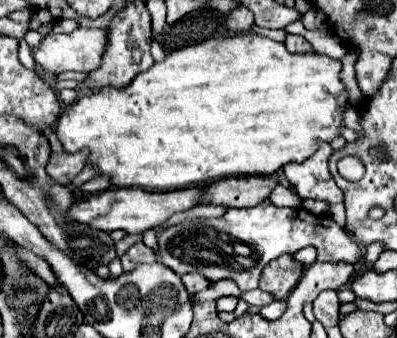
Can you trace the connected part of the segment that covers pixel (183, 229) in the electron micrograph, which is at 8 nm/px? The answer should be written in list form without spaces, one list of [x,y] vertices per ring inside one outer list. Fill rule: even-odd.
[[[265,200],[251,208],[231,208],[221,218],[197,218],[187,220],[179,226],[165,228],[159,236],[159,262],[179,276],[187,272],[199,272],[213,282],[229,278],[237,282],[243,292],[249,292],[257,288],[263,264],[269,264],[281,254],[295,254],[307,246],[313,246],[317,250],[317,262],[343,260],[355,264],[363,260],[363,248],[355,240],[323,240],[325,226],[329,226],[331,234],[335,236],[341,232],[341,226],[329,214],[315,216],[305,208],[279,208],[271,200]]]

